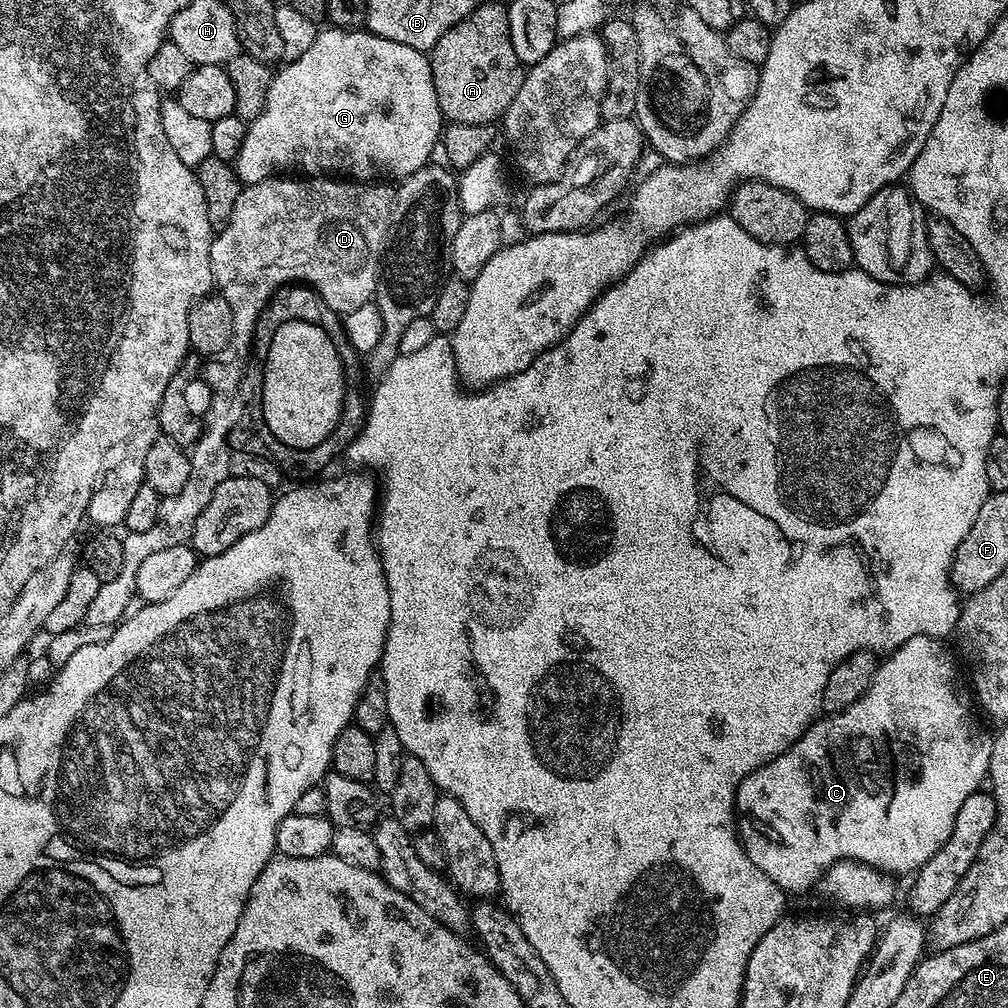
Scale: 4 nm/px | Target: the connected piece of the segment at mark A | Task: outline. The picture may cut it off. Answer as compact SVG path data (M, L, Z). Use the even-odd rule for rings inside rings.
M482 2L462 22L446 30L430 50L430 63L440 115L453 124L495 125L514 102L526 71L514 54L510 18L503 3Z

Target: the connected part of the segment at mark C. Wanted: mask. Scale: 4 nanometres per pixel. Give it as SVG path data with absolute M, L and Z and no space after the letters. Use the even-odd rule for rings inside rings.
M915 636L915 637L914 637L914 638L910 638L910 639L909 639L909 640L908 640L908 641L907 641L907 642L905 642L905 644L903 644L903 645L902 645L902 647L901 647L901 648L897 648L897 649L896 649L896 651L895 651L895 652L893 652L893 653L891 653L891 655L889 655L889 656L888 656L888 657L887 657L887 659L885 659L885 660L888 660L888 661L886 661L886 662L885 662L885 664L884 664L884 661L883 661L883 663L881 663L881 664L880 664L880 665L879 665L879 667L877 667L877 669L876 669L876 673L875 673L875 674L874 674L874 678L873 678L873 679L872 679L872 681L871 681L871 682L870 682L870 686L869 686L869 687L868 687L868 688L867 688L867 689L866 689L866 690L865 690L865 692L864 692L864 693L863 693L863 694L862 694L862 698L858 698L858 702L854 702L854 703L853 703L853 704L851 704L851 706L849 706L849 708L847 708L847 709L846 709L846 710L842 710L842 711L841 711L841 712L833 712L833 713L831 713L831 714L828 714L828 715L825 715L825 716L824 716L824 717L823 717L823 718L817 718L817 720L815 720L815 721L814 721L814 722L813 722L813 723L812 723L812 724L811 724L811 726L809 726L809 728L807 728L807 730L805 730L805 731L804 731L804 733L803 733L803 734L801 734L801 735L800 735L800 736L799 736L799 738L797 738L797 739L796 739L796 741L795 741L795 742L793 742L793 743L792 743L792 745L791 745L791 746L789 746L789 748L788 748L788 749L787 749L787 750L785 750L785 752L783 752L783 753L782 753L782 754L778 754L778 755L777 755L777 756L775 756L775 758L773 758L773 760L771 760L771 761L770 761L770 762L766 762L766 763L765 763L765 764L763 764L763 765L762 765L762 766L761 766L761 767L760 767L760 768L759 768L759 769L758 769L758 770L754 770L754 771L753 771L753 772L751 772L751 773L750 773L750 774L746 774L746 778L742 778L742 782L741 782L741 783L740 783L740 785L738 785L738 787L736 787L736 826L735 826L735 829L736 829L736 831L737 831L737 833L738 833L738 835L739 835L739 838L740 838L740 844L741 844L741 846L742 846L742 847L744 847L744 849L745 849L745 850L746 850L746 854L747 854L747 855L748 855L748 857L749 857L749 858L750 858L750 862L754 862L754 866L758 866L758 870L762 870L762 874L766 874L766 878L770 878L770 882L774 882L774 883L775 883L775 884L777 884L777 885L778 885L778 887L779 887L779 888L780 888L780 891L781 891L781 892L783 892L783 893L785 893L785 894L791 894L791 892L804 892L804 891L806 891L806 890L807 890L807 888L808 888L808 887L810 887L810 886L811 886L811 884L812 884L812 887L813 887L813 885L815 885L815 884L816 884L816 883L817 883L817 881L819 881L819 879L820 879L820 877L821 877L821 876L823 876L823 875L824 875L824 871L826 871L826 870L827 870L827 869L828 869L828 868L829 868L829 867L830 867L830 866L834 866L834 865L835 865L835 864L836 864L836 863L838 863L838 861L840 861L840 860L856 860L856 861L857 861L857 862L858 862L858 863L859 863L859 864L869 864L869 865L870 865L870 867L871 867L871 868L878 868L878 869L880 869L880 871L882 871L882 872L886 872L886 873L889 873L889 874L897 874L897 873L896 873L896 872L908 872L908 874L912 874L912 873L915 873L915 871L916 871L916 869L917 869L917 868L921 868L921 867L922 867L922 866L923 866L923 864L925 864L925 863L926 863L926 862L930 862L930 858L934 858L934 854L938 854L938 850L939 850L939 849L940 849L940 847L942 847L942 845L944 845L944 843L945 843L945 842L946 842L946 838L950 838L950 830L954 830L954 818L958 818L958 809L959 809L959 808L960 808L960 807L961 807L961 806L962 806L962 802L966 802L966 798L970 798L970 794L974 794L974 793L975 793L975 792L978 792L978 791L981 791L981 788L982 788L982 785L983 785L983 784L980 784L980 783L982 783L982 782L983 782L983 783L985 783L985 780L986 780L986 777L987 777L987 775L988 775L988 767L989 767L989 766L990 766L990 754L991 754L991 753L992 753L992 741L993 741L993 739L994 739L994 736L993 736L993 733L992 733L992 732L991 732L991 731L990 731L990 732L989 732L989 733L988 733L988 732L983 732L983 730L982 730L982 729L980 729L980 724L979 724L979 722L978 722L978 721L976 721L976 716L977 716L977 717L978 717L978 712L977 712L977 709L976 709L976 708L975 708L975 707L974 707L974 696L973 696L973 693L972 693L972 692L971 692L971 691L970 691L970 688L969 688L969 685L968 685L968 684L967 684L967 683L966 683L966 680L965 680L965 677L964 677L964 676L963 676L963 675L962 675L962 672L961 672L961 676L962 676L962 677L960 677L960 672L959 672L959 670L958 670L958 669L956 669L956 664L957 664L957 661L956 661L956 660L955 660L955 659L954 659L954 656L953 656L953 660L954 660L954 661L952 661L952 656L951 656L951 654L950 654L950 653L948 653L948 652L947 652L947 650L946 650L946 649L944 649L944 648L943 648L943 646L942 646L942 645L940 645L940 644L943 644L943 643L941 643L941 641L940 641L940 640L939 640L939 639L937 639L937 637L935 637L935 636Z

